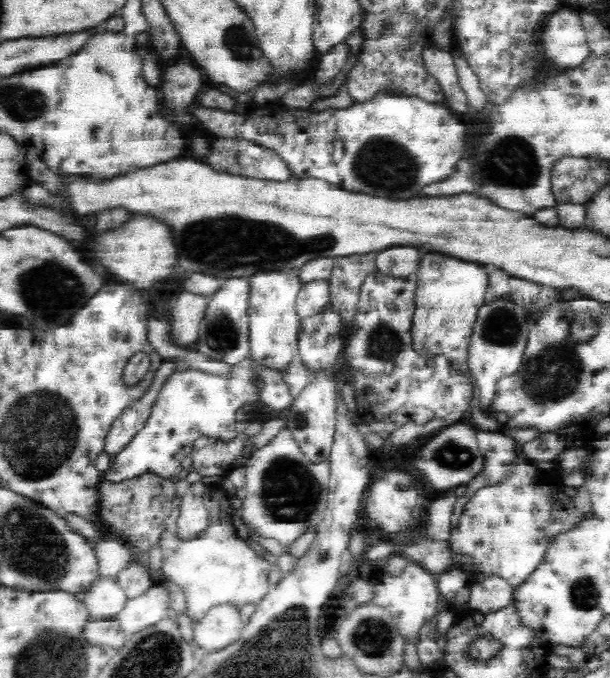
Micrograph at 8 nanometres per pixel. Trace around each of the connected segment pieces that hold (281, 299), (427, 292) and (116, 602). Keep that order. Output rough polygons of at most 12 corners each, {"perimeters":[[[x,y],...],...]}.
{"perimeters":[[[298,271],[249,282],[252,358],[265,371],[299,354]],[[423,252],[418,353],[466,353],[489,267]],[[98,577],[82,600],[92,621],[112,620],[127,598],[115,579]]]}

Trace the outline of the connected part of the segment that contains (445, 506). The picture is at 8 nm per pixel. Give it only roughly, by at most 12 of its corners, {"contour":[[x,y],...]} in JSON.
{"contour":[[455,494],[427,507],[427,536],[449,540],[460,511]]}

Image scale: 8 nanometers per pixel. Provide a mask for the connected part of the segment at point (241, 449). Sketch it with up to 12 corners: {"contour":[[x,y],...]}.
{"contour":[[241,431],[228,442],[200,437],[192,470],[222,480],[252,454]]}

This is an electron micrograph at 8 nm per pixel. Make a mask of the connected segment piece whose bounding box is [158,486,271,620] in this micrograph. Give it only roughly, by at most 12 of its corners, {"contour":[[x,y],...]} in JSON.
{"contour":[[207,487],[208,524],[173,537],[173,506],[158,544],[161,571],[200,620],[228,603],[256,605],[271,564],[226,522],[219,488]]}

